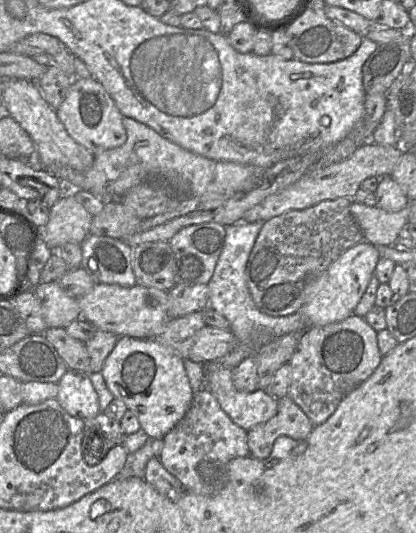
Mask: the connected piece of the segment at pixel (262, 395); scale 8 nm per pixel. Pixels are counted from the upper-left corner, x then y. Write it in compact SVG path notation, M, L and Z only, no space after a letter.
M214 363L204 366L205 387L239 427L248 431L253 426L268 421L277 413L278 399L268 390L239 391L232 382L232 369Z

